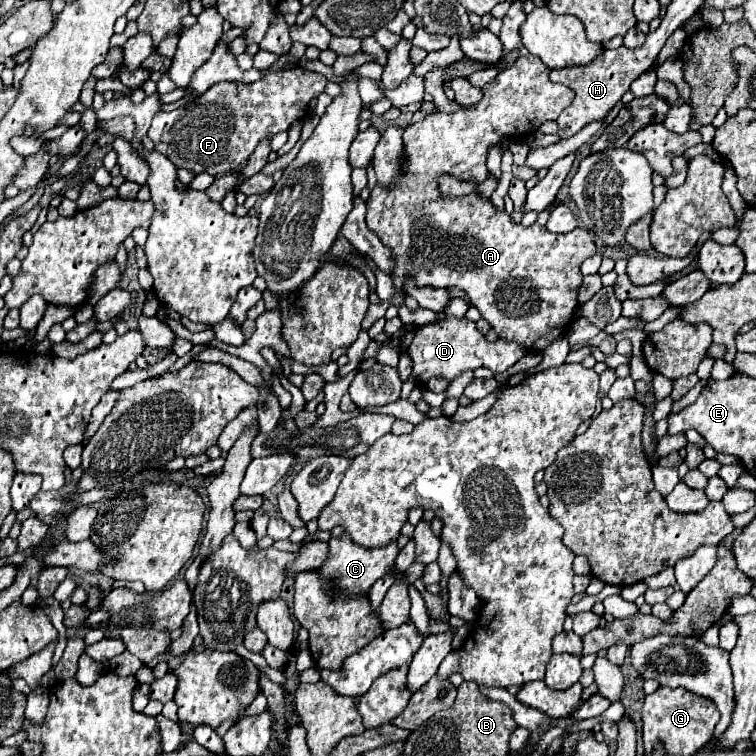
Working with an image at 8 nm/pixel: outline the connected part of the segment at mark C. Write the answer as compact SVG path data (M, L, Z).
M343 534L341 538L331 538L329 546L331 546L331 552L319 570L321 576L325 580L331 580L333 584L337 584L341 590L345 590L349 594L357 594L357 596L367 594L367 590L375 584L375 580L379 580L387 574L389 566L395 562L395 558L399 554L399 548L395 542L391 542L391 546L369 550L369 548L359 548L347 534Z

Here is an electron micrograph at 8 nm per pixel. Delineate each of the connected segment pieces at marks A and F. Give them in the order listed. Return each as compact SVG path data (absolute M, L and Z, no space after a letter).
M519 56L511 66L507 66L505 70L501 70L497 74L497 78L489 84L483 86L483 100L479 104L475 104L473 108L465 110L461 108L459 112L453 112L453 114L443 114L443 112L437 112L437 114L429 114L425 116L423 120L411 124L405 128L403 136L405 136L405 150L407 150L407 162L405 162L405 176L403 178L397 178L397 182L393 184L393 188L381 188L379 184L373 188L371 196L369 196L369 206L367 206L367 226L371 226L371 230L375 230L379 234L379 238L393 248L393 256L395 256L395 262L397 262L397 274L393 274L393 282L395 282L395 288L401 290L401 274L411 274L417 282L417 286L433 286L433 288L441 288L441 274L453 274L451 282L453 286L465 290L465 294L469 296L469 302L471 306L475 306L479 312L481 312L481 318L485 318L489 324L491 324L491 330L497 332L499 338L507 340L507 342L517 342L525 348L535 348L539 350L539 344L541 340L547 340L547 344L551 344L557 336L565 334L565 330L571 326L573 318L575 318L575 312L577 312L577 306L579 306L579 300L577 300L577 292L579 292L579 286L583 282L583 274L581 274L581 262L589 256L593 256L597 252L595 248L595 242L593 238L587 234L587 230L583 228L575 228L571 230L569 234L551 234L547 228L539 226L539 224L533 224L529 228L521 226L521 224L513 224L509 214L505 212L495 212L493 210L493 204L491 202L481 202L481 198L477 196L471 196L471 198L441 198L439 190L437 190L437 176L443 174L443 172L449 172L461 180L465 178L473 178L475 182L483 182L487 178L487 166L485 166L485 158L487 158L487 148L489 146L497 146L499 140L503 136L525 136L525 134L531 134L535 132L545 120L555 120L563 110L565 106L569 106L573 102L573 96L575 92L569 90L567 86L561 86L561 84L555 84L549 80L547 76L549 68L537 58L537 56Z
M303 66L265 74L251 84L221 82L211 86L193 104L181 106L171 112L159 112L153 118L149 138L155 150L173 156L177 168L187 168L193 174L207 172L211 176L229 174L247 164L257 142L265 136L287 130L295 120L307 114L309 100L325 90L327 78Z

